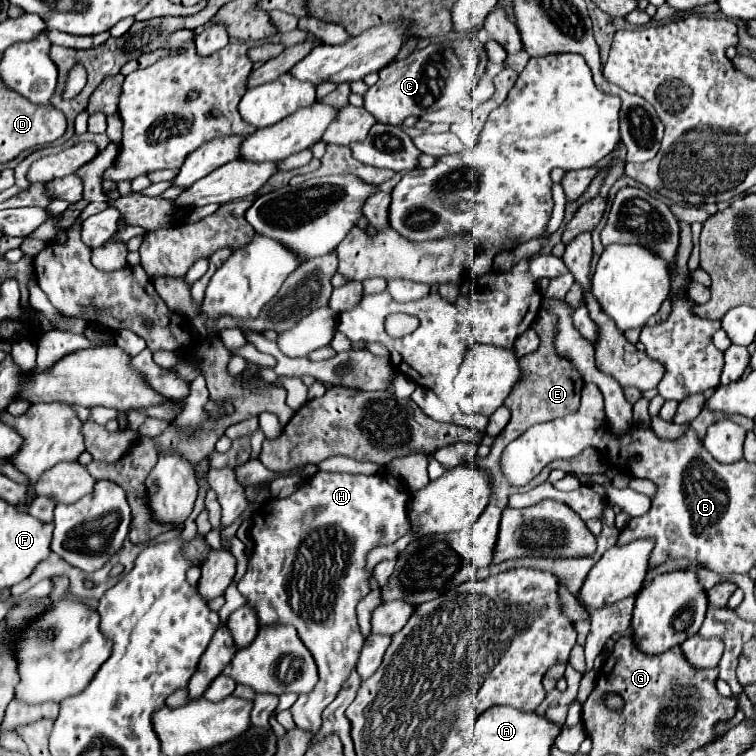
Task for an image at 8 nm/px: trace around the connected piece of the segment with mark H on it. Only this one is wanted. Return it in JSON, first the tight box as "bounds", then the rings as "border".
{"bounds":[237,471,411,735],"border":[[[319,471],[313,477],[307,477],[305,483],[285,499],[265,501],[251,517],[251,537],[253,537],[253,555],[249,567],[237,589],[245,595],[247,605],[257,613],[259,625],[293,625],[311,651],[317,667],[319,681],[313,691],[299,695],[293,703],[291,713],[299,729],[313,735],[321,729],[323,709],[335,699],[341,691],[341,685],[347,681],[347,675],[355,669],[365,637],[359,633],[355,607],[369,589],[371,571],[365,569],[367,553],[377,545],[395,543],[407,533],[407,501],[411,493],[405,485],[389,473],[375,475],[351,475],[351,473],[331,473]]]}

